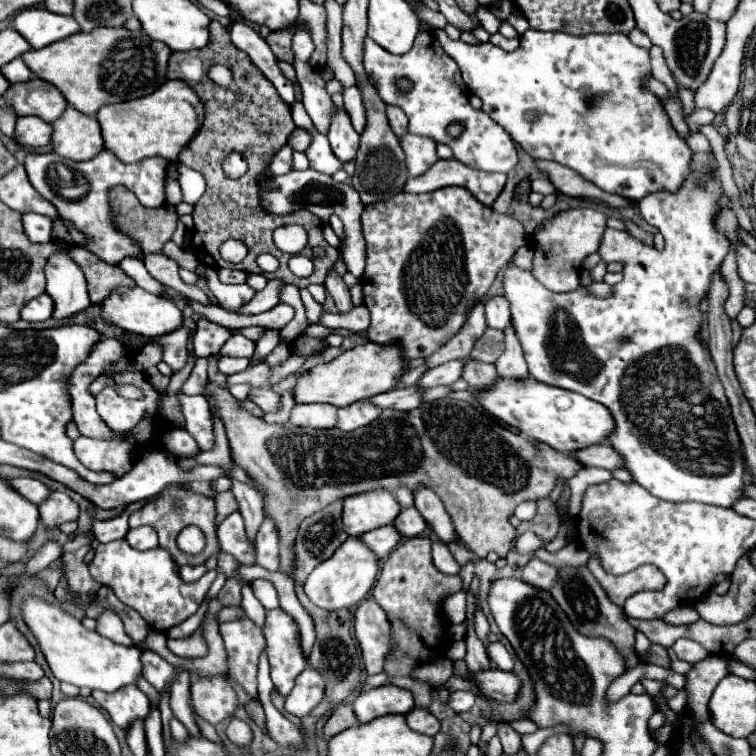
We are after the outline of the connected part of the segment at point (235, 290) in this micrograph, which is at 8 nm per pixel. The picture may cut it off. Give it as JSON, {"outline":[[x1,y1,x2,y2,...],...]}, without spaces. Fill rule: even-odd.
{"outline":[[206,267,205,275,207,284,211,288,211,292,215,294,217,302,221,308,229,310,229,312,237,312,237,308,241,308,245,302,249,302,255,294,255,290,247,284,221,284,218,279,217,271,213,268]]}

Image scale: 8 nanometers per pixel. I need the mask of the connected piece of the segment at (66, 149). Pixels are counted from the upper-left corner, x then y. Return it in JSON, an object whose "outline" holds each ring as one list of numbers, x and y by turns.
{"outline":[[67,106,67,110,57,118,53,126,53,152,61,158,69,158,73,162,89,160,93,154,103,150,101,128,95,116,81,114,79,110]]}

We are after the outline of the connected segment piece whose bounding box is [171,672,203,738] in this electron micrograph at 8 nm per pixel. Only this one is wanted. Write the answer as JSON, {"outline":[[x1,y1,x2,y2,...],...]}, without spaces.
{"outline":[[181,672,171,688,171,710,175,718,189,730,193,738,203,738,197,722,195,722,195,712,191,706,191,680,189,672]]}

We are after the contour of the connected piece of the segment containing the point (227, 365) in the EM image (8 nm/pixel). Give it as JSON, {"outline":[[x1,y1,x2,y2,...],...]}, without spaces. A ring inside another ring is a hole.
{"outline":[[221,358,219,360,219,372,223,374,233,374,233,372,241,372,249,366,247,358]]}

